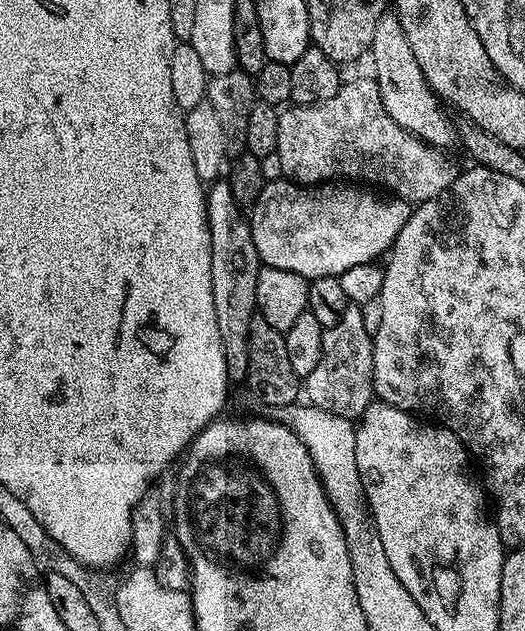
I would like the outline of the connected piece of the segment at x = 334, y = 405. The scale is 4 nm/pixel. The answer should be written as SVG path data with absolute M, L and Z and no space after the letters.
M349 305L338 324L325 327L322 355L319 356L319 363L315 364L314 371L303 380L303 392L305 396L308 396L306 399L310 405L350 420L360 419L361 414L373 401L375 396L373 392L373 339L370 327L363 322L360 305Z

